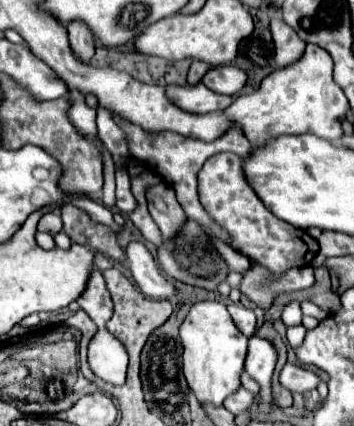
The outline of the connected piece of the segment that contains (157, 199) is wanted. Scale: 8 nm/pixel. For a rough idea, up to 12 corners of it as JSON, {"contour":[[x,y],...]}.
{"contour":[[169,184],[147,190],[149,214],[165,242],[187,222]]}

